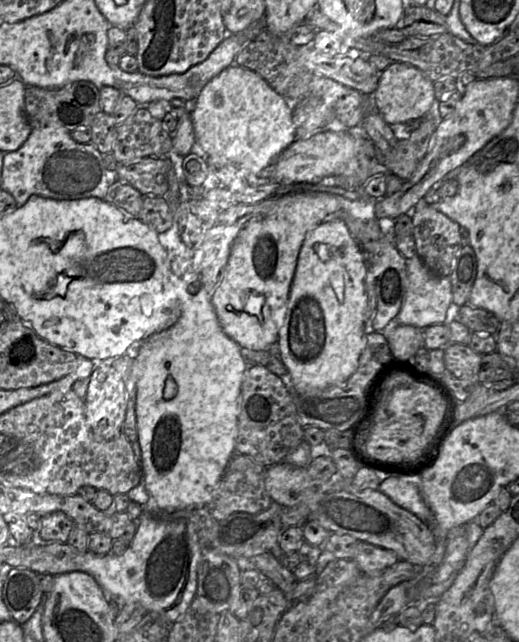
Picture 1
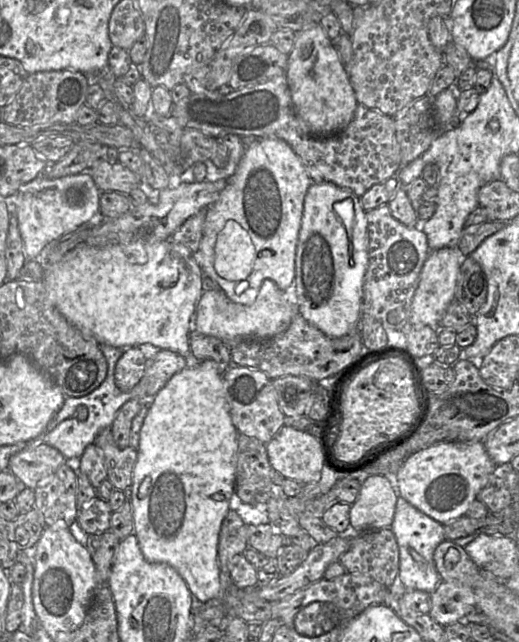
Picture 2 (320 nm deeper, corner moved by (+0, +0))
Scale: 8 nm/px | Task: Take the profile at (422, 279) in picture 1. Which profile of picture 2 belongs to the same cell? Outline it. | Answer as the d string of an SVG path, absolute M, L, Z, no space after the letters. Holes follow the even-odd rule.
M458 248L433 250L425 260L420 272L419 283L412 299L409 325L440 327L441 320L455 299L456 283L464 257Z

